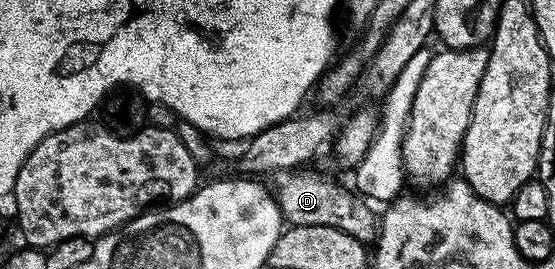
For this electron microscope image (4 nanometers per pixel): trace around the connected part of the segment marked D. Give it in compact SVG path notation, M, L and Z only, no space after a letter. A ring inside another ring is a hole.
M301 168L273 173L270 184L283 219L292 226L332 226L333 229L343 230L357 241L373 243L377 239L380 223L377 213L374 214L372 210L374 208L351 187L346 188L310 170L312 169Z

